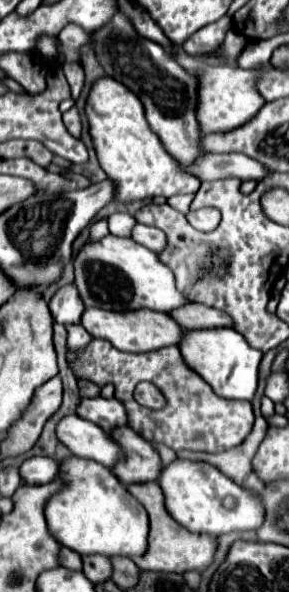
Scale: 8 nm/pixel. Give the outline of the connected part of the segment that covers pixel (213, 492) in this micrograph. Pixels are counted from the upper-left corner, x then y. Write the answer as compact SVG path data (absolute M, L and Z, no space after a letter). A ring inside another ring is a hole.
M175 459L161 469L157 483L165 495L167 511L179 525L187 527L189 531L217 537L231 531L255 531L263 523L263 505L259 503L259 497L235 485L211 463Z

